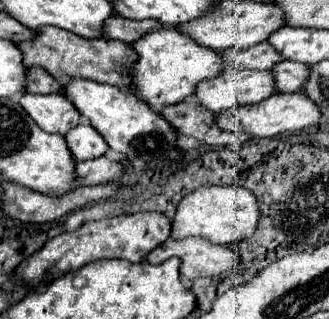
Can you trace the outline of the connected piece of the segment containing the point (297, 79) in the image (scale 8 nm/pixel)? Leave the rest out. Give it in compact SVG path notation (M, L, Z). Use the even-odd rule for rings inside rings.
M285 60L283 64L277 64L277 68L273 68L275 80L277 80L277 90L279 92L297 92L305 86L307 78L309 78L309 64L301 64L301 62L289 62Z

